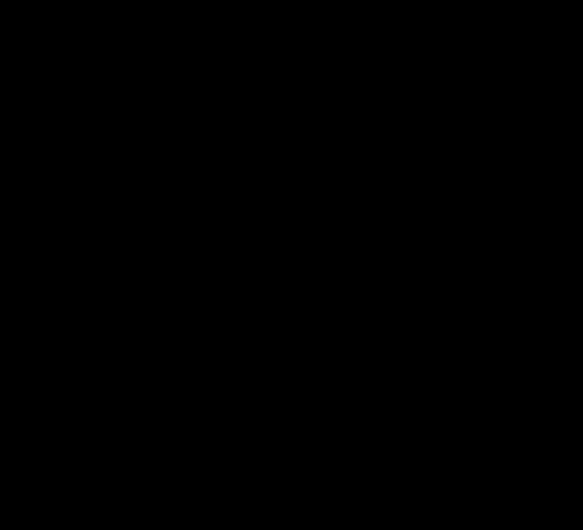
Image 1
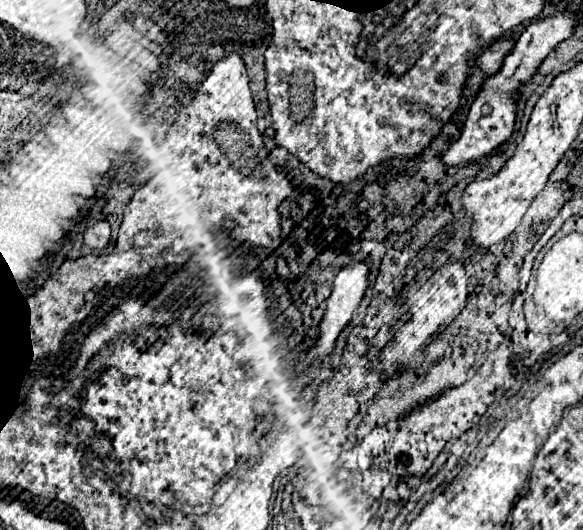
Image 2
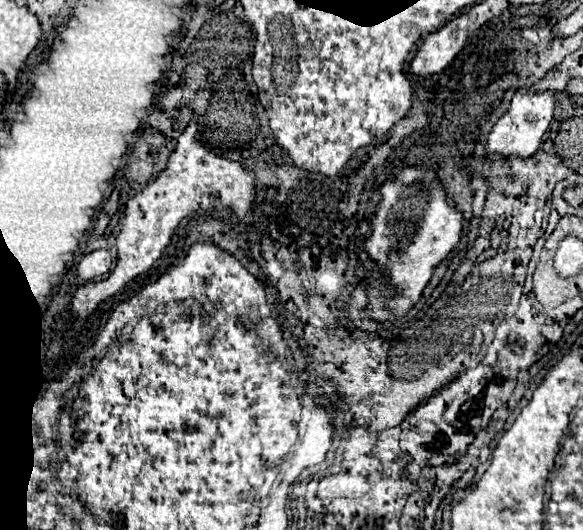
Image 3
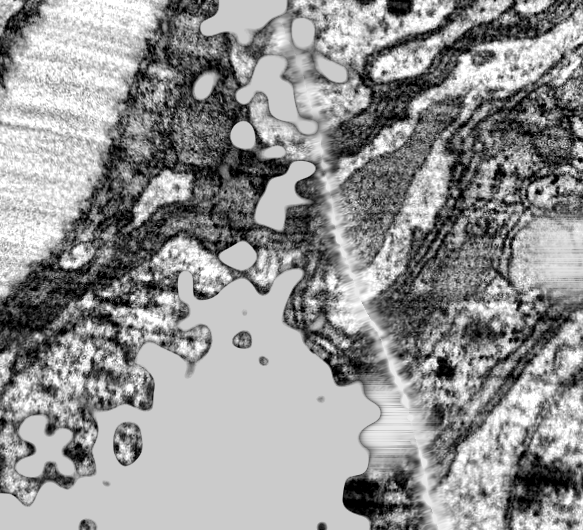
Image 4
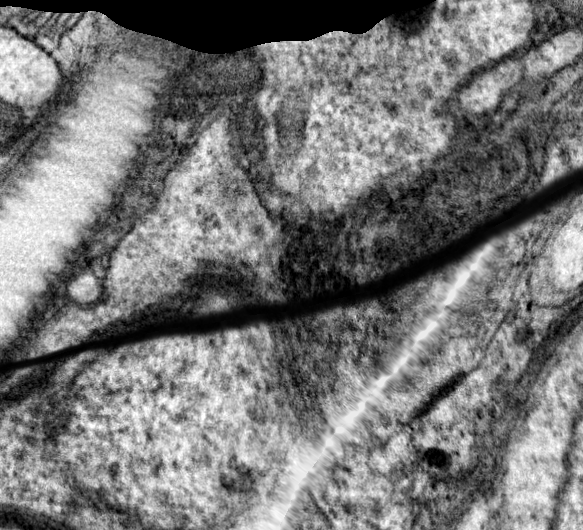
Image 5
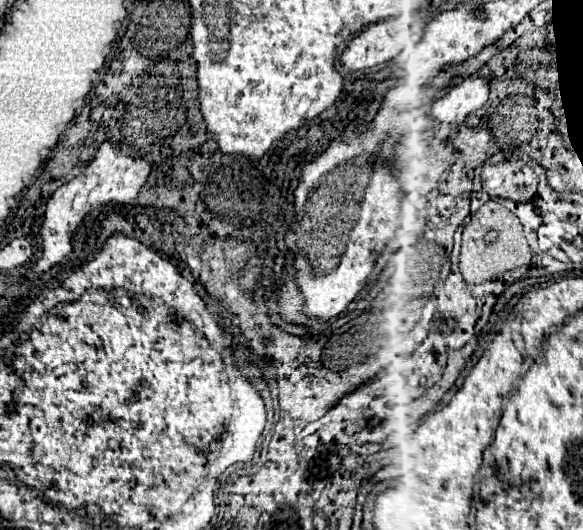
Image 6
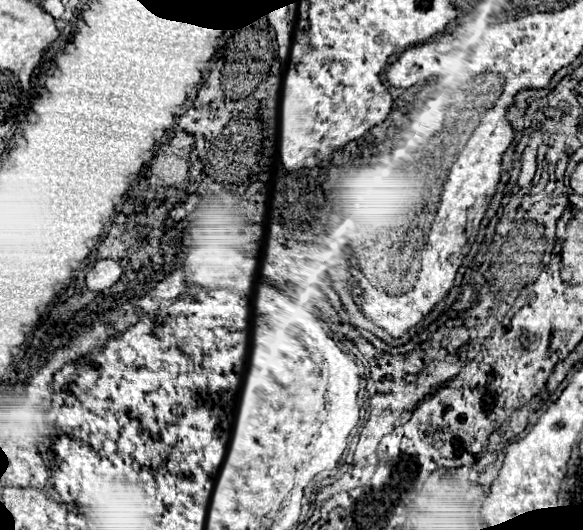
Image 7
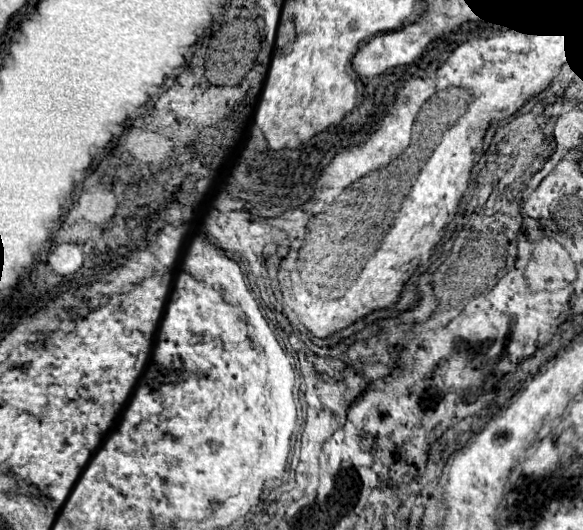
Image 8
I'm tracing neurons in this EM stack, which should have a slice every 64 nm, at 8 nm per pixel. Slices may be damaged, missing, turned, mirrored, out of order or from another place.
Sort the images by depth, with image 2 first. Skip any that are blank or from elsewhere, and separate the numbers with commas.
2, 5, 3, 6, 4, 7, 8

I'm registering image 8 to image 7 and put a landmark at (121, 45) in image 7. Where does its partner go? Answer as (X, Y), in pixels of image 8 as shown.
(89, 13)

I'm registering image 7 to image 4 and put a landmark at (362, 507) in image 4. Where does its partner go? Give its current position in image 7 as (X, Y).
(412, 476)

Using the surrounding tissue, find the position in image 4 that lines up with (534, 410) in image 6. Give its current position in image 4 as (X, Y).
(568, 413)

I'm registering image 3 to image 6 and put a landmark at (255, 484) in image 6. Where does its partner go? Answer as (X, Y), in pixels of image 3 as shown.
(336, 491)

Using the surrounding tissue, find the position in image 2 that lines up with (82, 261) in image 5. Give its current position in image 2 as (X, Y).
(99, 214)

